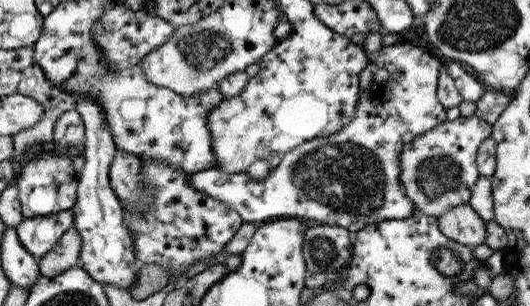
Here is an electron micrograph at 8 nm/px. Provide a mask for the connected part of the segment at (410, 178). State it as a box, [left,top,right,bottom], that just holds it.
[402,114,492,218]

